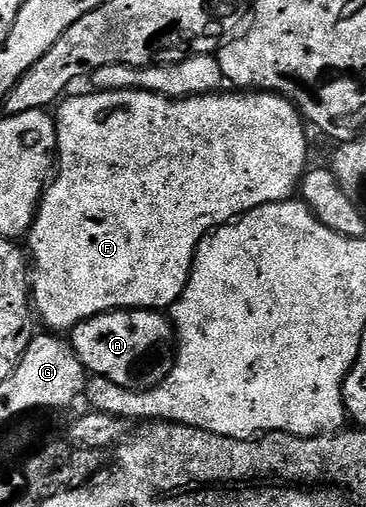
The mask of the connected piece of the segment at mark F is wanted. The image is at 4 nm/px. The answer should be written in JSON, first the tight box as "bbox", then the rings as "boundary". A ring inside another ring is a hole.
{"bbox":[29,89,309,331],"boundary":[[[105,89],[90,92],[83,93],[80,97],[68,96],[58,106],[60,109],[55,122],[59,140],[57,172],[48,184],[43,200],[39,202],[39,210],[35,213],[35,222],[31,224],[29,234],[32,249],[30,252],[33,254],[33,309],[41,318],[42,324],[44,321],[47,324],[44,326],[51,331],[70,331],[83,321],[102,313],[110,313],[113,309],[170,310],[175,300],[185,291],[195,252],[204,235],[213,232],[219,225],[243,216],[250,209],[294,198],[302,186],[303,174],[309,168],[308,130],[305,122],[296,109],[295,102],[280,97],[277,93],[216,91],[203,93],[200,97],[166,97],[164,93],[150,93],[144,89]]]}

